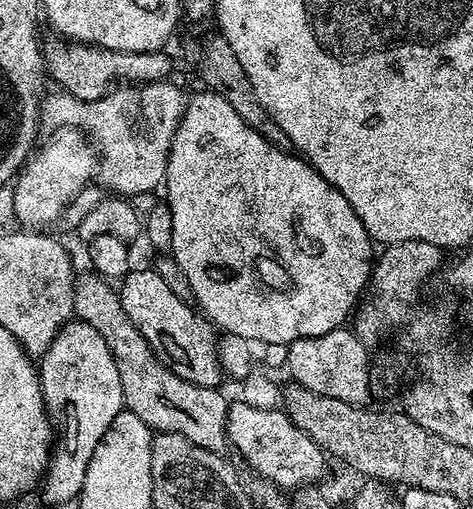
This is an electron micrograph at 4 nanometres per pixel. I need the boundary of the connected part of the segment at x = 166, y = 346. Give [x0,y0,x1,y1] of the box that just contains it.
[118,268,221,389]

